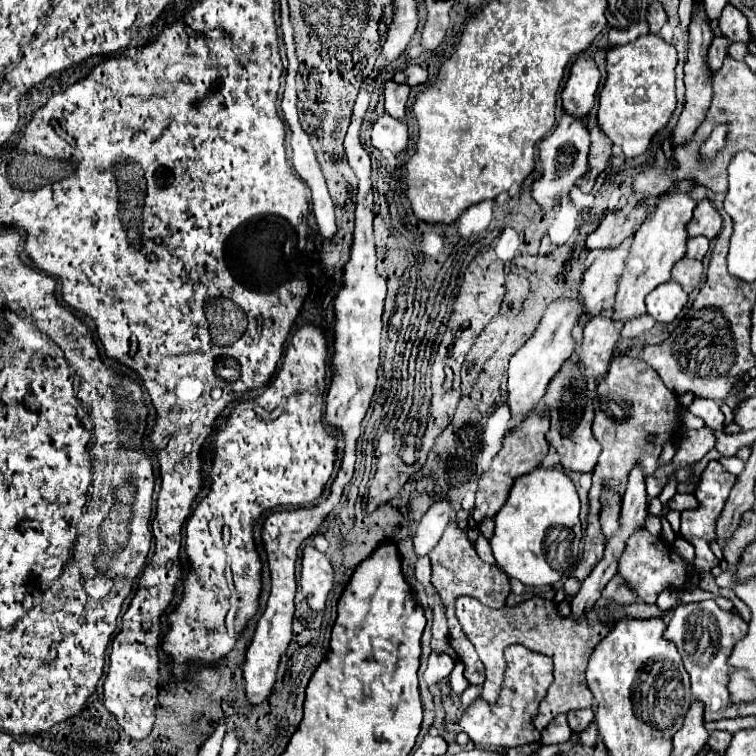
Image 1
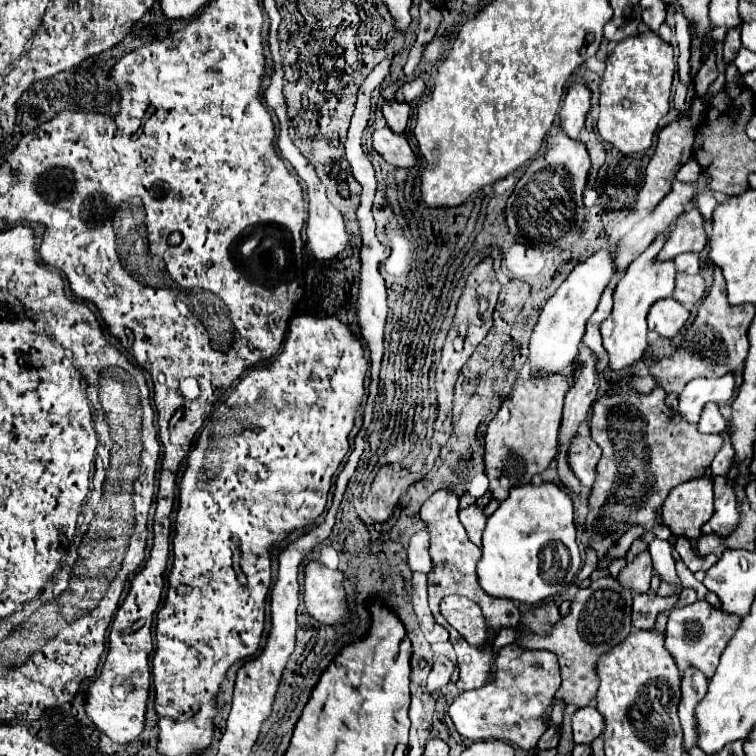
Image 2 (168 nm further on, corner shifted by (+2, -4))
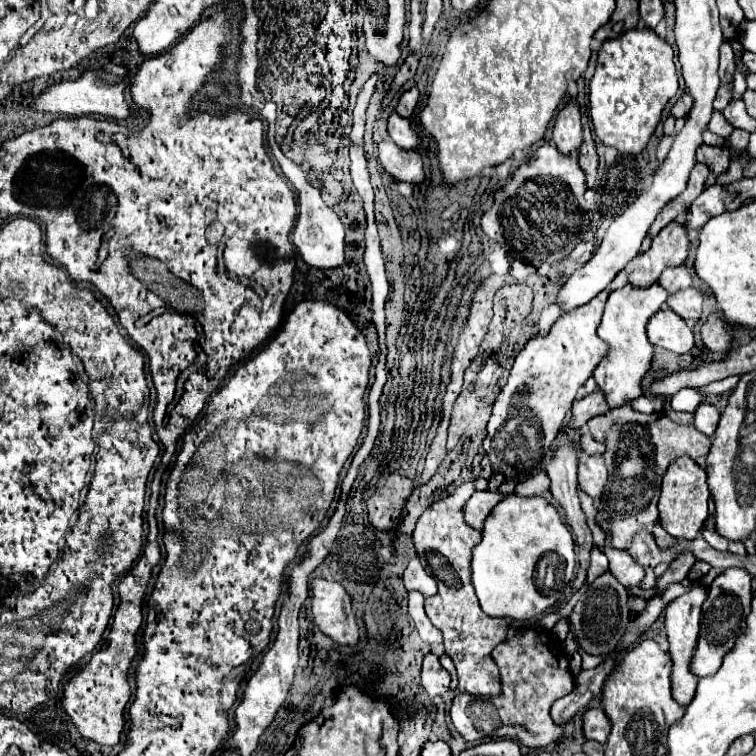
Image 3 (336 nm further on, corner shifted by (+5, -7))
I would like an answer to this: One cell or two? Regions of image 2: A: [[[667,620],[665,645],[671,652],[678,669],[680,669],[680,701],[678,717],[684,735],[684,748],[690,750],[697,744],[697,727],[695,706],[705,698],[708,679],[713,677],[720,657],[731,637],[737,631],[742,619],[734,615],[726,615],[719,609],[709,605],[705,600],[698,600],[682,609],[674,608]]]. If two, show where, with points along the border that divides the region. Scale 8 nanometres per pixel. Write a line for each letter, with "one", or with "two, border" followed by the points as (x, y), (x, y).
A: two, border (680, 672), (694, 666), (702, 672), (707, 680)

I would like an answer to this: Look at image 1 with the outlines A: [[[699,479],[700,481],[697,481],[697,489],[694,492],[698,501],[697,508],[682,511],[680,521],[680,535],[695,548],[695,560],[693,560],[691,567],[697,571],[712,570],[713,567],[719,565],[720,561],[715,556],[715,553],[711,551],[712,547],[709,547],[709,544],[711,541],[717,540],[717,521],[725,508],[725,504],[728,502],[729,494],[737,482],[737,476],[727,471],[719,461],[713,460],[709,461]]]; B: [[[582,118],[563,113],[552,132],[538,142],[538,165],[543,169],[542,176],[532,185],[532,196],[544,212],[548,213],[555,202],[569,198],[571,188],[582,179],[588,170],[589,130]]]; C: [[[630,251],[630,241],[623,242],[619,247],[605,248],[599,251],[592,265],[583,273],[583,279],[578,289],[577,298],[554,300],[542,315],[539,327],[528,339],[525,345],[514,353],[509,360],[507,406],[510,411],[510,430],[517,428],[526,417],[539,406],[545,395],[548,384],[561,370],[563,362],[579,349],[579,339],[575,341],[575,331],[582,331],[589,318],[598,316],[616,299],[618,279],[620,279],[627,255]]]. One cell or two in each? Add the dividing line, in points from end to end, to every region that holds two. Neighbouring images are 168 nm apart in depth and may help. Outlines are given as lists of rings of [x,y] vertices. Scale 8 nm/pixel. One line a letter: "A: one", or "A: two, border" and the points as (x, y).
A: one
B: one
C: two, border (577, 298), (576, 300), (583, 310), (577, 322), (579, 330)

